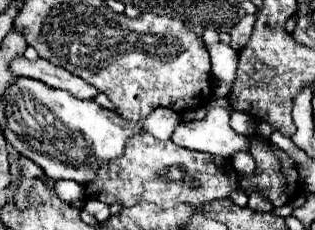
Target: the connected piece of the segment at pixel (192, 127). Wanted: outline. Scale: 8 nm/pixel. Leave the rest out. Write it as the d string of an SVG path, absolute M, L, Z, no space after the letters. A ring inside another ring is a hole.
M217 98L209 106L209 114L199 122L179 122L171 140L187 150L199 150L229 158L237 150L249 150L249 138L239 136L229 126L227 98Z

